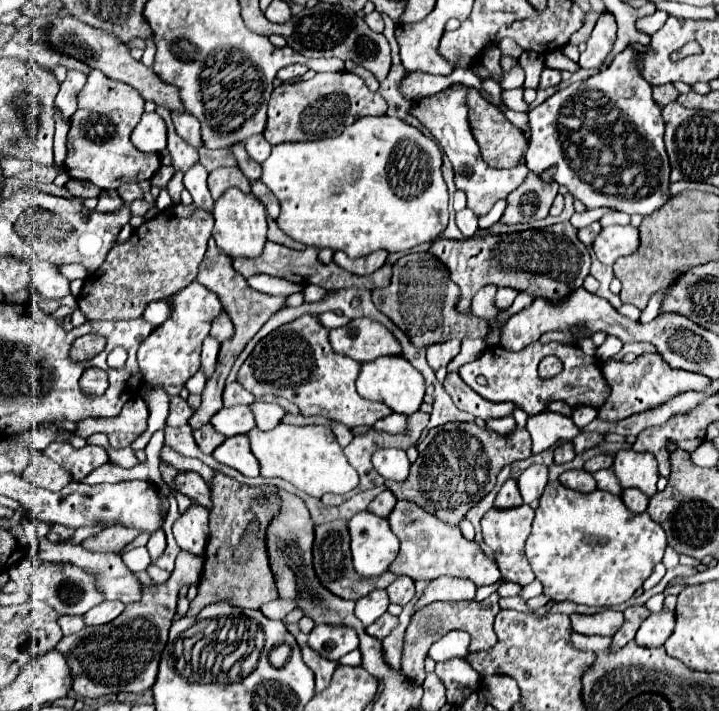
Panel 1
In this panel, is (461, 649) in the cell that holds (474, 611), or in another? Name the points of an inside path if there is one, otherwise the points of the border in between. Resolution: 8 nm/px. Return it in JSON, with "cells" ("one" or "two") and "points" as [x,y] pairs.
{"cells":"two","points":[[428,656],[430,647],[437,640],[440,640],[447,632],[458,629],[464,630],[468,632],[468,635],[471,635],[470,653]]}

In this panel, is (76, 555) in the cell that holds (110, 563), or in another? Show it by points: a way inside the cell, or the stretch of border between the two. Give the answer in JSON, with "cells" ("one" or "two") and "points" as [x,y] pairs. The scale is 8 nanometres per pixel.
{"cells":"one","points":[[93,561]]}

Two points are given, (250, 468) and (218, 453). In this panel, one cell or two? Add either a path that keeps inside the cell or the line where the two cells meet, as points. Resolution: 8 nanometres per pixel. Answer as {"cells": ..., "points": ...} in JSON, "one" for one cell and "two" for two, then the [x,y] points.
{"cells":"one","points":[[234,458]]}

